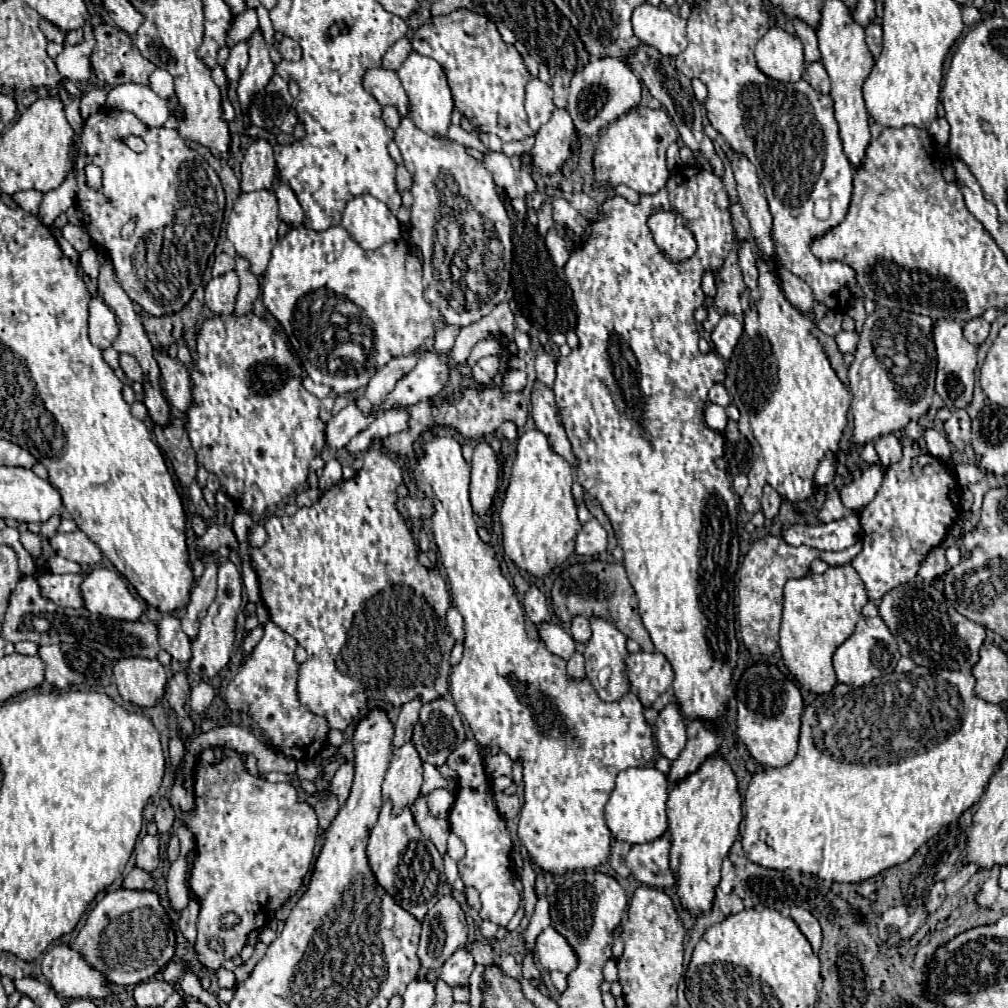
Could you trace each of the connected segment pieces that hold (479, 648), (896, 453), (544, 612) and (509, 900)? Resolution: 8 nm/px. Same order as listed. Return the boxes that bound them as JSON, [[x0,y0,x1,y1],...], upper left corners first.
[[415,437,655,875],[873,435,903,467],[523,585,549,625],[447,739,521,927]]

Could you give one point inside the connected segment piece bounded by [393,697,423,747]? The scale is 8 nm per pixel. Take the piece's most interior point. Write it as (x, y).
(409, 714)

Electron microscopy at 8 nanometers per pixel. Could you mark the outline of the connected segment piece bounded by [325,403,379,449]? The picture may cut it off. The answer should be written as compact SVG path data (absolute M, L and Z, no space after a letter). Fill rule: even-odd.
M349 403L343 411L333 415L325 423L325 443L327 443L327 447L343 449L349 443L351 437L355 437L359 431L363 431L377 417L377 413L379 411L365 417L365 415L361 415L361 411L357 409L355 403Z

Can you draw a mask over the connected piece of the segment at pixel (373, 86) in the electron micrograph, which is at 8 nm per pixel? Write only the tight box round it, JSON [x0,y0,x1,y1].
[363,67,409,117]

